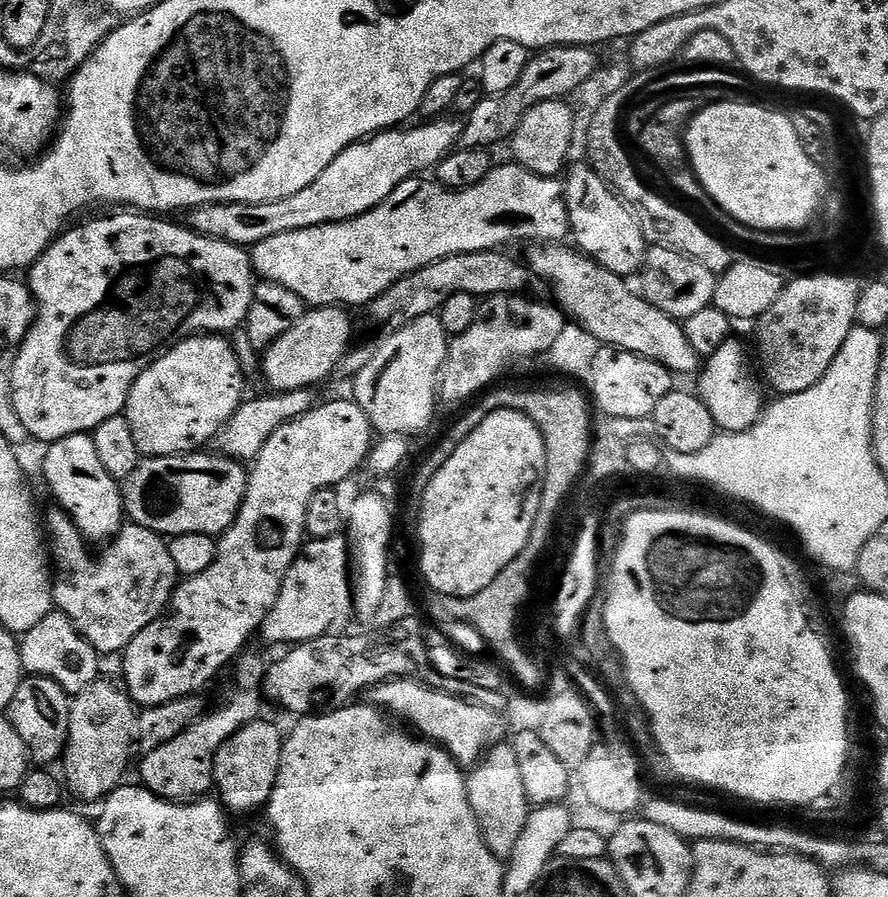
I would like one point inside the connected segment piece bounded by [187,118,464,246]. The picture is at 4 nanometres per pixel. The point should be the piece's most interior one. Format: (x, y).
(362, 177)

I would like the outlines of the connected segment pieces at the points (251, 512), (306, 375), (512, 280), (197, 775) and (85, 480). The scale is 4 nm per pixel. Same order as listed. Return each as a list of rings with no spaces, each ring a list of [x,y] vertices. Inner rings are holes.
[[[355,399],[348,400],[332,400],[329,404],[324,402],[317,403],[315,408],[311,408],[306,414],[302,414],[296,420],[286,422],[278,430],[274,430],[274,434],[270,434],[270,438],[262,446],[262,450],[251,461],[248,468],[248,485],[246,486],[246,494],[242,506],[238,510],[238,514],[234,518],[234,522],[219,537],[216,545],[216,553],[210,562],[210,566],[206,566],[202,570],[202,574],[194,574],[187,577],[183,582],[177,583],[175,592],[172,593],[172,602],[168,605],[163,616],[159,620],[155,620],[150,626],[146,626],[146,630],[142,630],[137,634],[122,653],[124,659],[124,682],[123,687],[126,689],[128,696],[132,698],[137,705],[144,708],[153,708],[159,704],[168,704],[172,700],[179,700],[182,696],[195,693],[196,688],[200,688],[223,664],[231,665],[233,661],[241,655],[244,643],[253,635],[259,633],[260,625],[264,623],[266,614],[276,605],[276,599],[280,593],[280,587],[284,581],[284,575],[288,572],[288,568],[296,561],[296,557],[302,551],[302,545],[306,540],[304,523],[306,522],[306,506],[310,506],[310,498],[314,498],[314,494],[318,494],[318,490],[323,488],[331,488],[340,486],[347,476],[352,476],[360,467],[365,467],[366,461],[369,459],[369,452],[372,451],[374,445],[374,429],[370,421],[366,418],[366,414],[359,408]]]
[[[316,306],[305,311],[300,319],[282,338],[278,338],[263,353],[264,380],[269,389],[276,392],[293,392],[299,388],[309,388],[318,380],[324,380],[332,371],[337,371],[344,355],[350,350],[352,340],[352,320],[340,306]]]
[[[504,250],[490,252],[467,252],[457,256],[447,256],[409,276],[403,276],[391,284],[378,298],[366,305],[368,328],[377,332],[380,338],[387,338],[402,330],[410,322],[423,316],[439,313],[441,306],[454,294],[470,294],[477,298],[508,293],[523,293],[530,281],[530,272],[523,263],[520,264]]]
[[[241,655],[235,661],[236,680],[240,688],[236,688],[228,696],[228,708],[220,708],[195,722],[184,732],[180,732],[172,740],[160,744],[157,748],[151,749],[148,757],[140,764],[139,783],[149,788],[154,795],[164,800],[187,802],[203,797],[207,788],[213,787],[212,767],[216,757],[216,749],[230,739],[239,728],[252,723],[261,715],[260,700],[262,701],[262,664],[256,656]]]
[[[91,435],[67,436],[47,445],[44,456],[44,480],[57,505],[68,513],[85,541],[107,541],[125,523],[124,493],[121,485],[102,466]]]

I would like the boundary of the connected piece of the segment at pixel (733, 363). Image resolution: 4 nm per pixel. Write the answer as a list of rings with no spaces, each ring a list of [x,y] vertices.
[[[736,338],[729,339],[724,347],[707,357],[700,378],[698,395],[704,401],[706,410],[710,410],[717,429],[741,432],[760,420],[760,414],[766,407],[766,399],[764,400],[755,378],[752,377],[752,368],[748,365],[748,352]]]

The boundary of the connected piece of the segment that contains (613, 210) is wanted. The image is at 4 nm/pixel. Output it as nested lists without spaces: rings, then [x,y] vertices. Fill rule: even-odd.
[[[587,163],[569,167],[564,185],[564,201],[568,207],[568,226],[575,247],[589,260],[625,278],[632,278],[644,266],[644,253],[650,245],[644,239],[639,219],[599,174]]]

